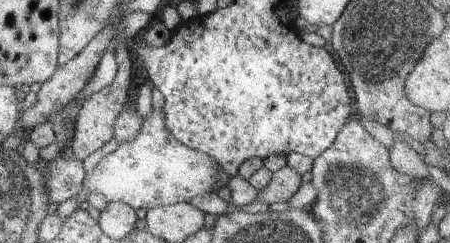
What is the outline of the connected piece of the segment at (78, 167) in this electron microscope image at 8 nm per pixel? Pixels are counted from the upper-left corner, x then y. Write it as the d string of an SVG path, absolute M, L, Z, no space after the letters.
M27 140L23 144L20 154L27 160L28 164L35 166L45 178L49 203L60 205L67 199L77 197L82 191L84 178L86 176L83 161L74 158L57 157L47 162L39 155L39 149L33 142Z

